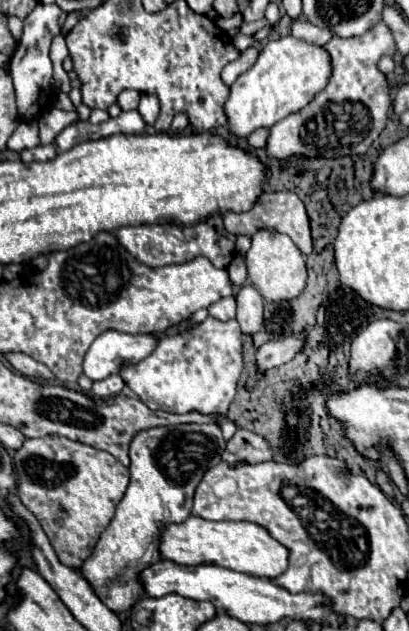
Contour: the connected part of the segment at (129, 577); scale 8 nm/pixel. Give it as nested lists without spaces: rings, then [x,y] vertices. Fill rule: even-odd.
[[[215,423],[155,427],[133,437],[129,449],[129,487],[93,555],[81,567],[99,599],[111,611],[127,611],[139,597],[145,595],[137,575],[141,569],[159,561],[159,535],[163,525],[183,523],[187,515],[191,515],[193,493],[207,471],[209,461],[211,467],[221,461],[219,441],[225,445],[221,429]]]

